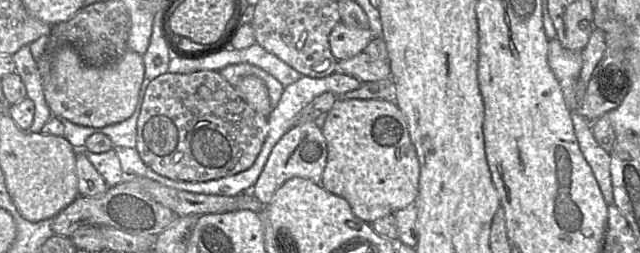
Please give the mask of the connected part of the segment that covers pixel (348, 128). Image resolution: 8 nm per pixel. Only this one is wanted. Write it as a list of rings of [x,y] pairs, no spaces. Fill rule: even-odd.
[[[338,99],[327,112],[322,128],[327,144],[327,162],[320,184],[346,199],[353,214],[372,224],[378,218],[415,204],[419,191],[419,160],[403,113],[394,102],[379,99]]]

